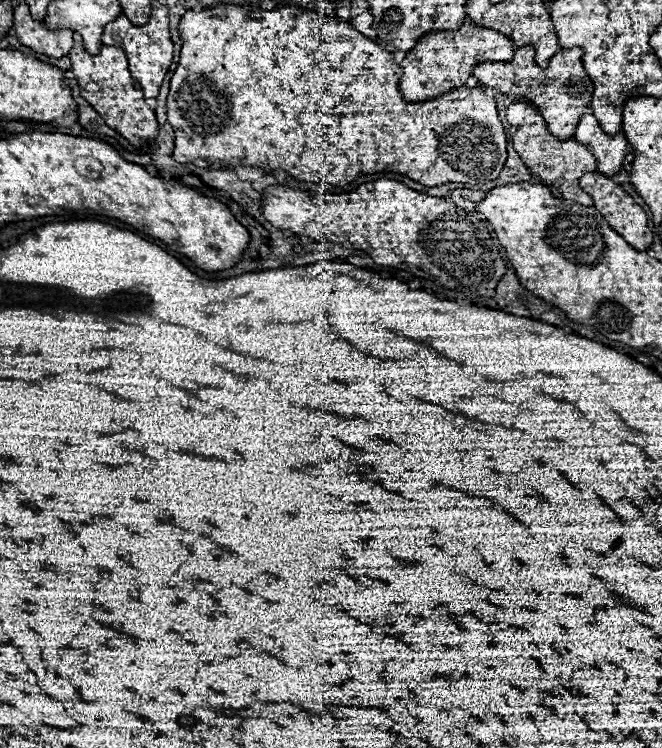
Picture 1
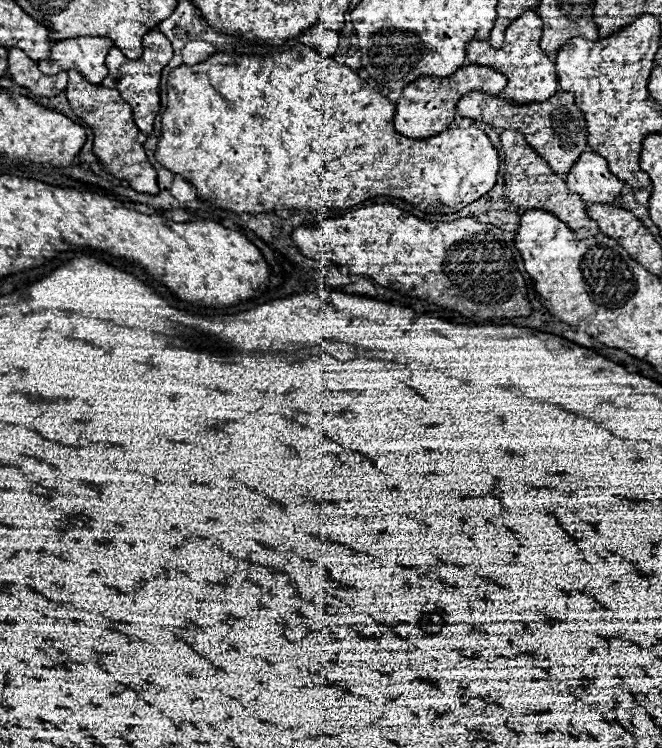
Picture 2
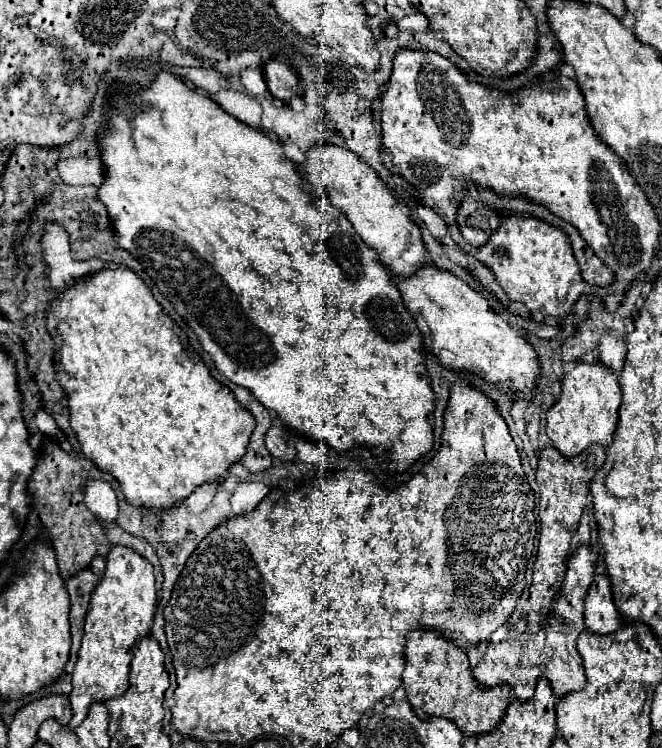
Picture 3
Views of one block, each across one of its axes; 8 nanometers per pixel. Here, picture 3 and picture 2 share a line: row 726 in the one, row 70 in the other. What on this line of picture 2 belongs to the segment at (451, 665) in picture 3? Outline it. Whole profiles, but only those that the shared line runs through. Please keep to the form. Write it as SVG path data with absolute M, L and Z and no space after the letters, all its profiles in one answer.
M462 66L456 74L448 78L436 78L436 76L418 78L402 90L402 96L396 104L394 128L398 134L412 140L430 138L436 132L440 134L444 128L448 130L448 126L454 122L456 104L464 94L472 90L486 90L486 94L498 96L504 90L504 86L506 86L506 78L488 66Z

